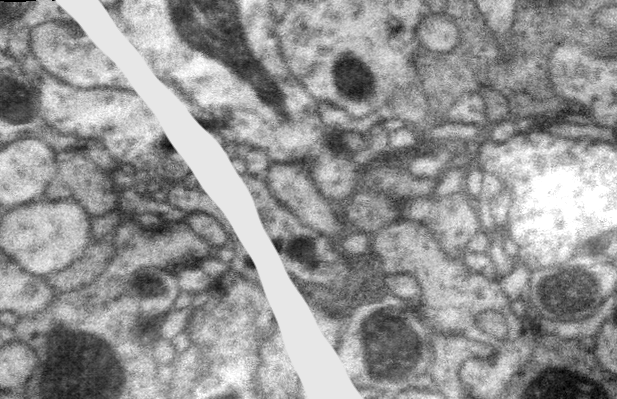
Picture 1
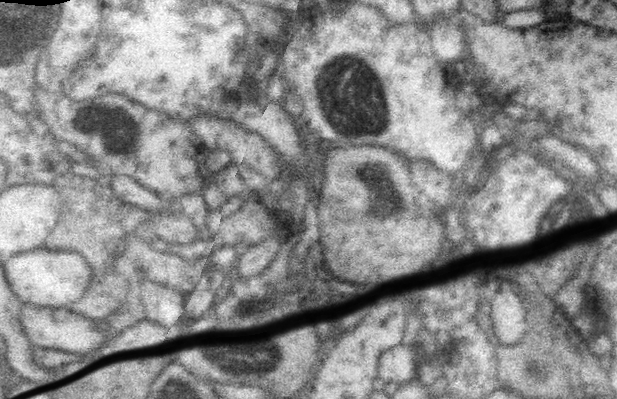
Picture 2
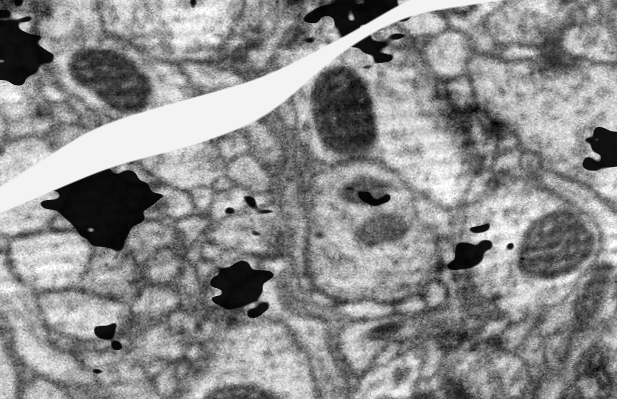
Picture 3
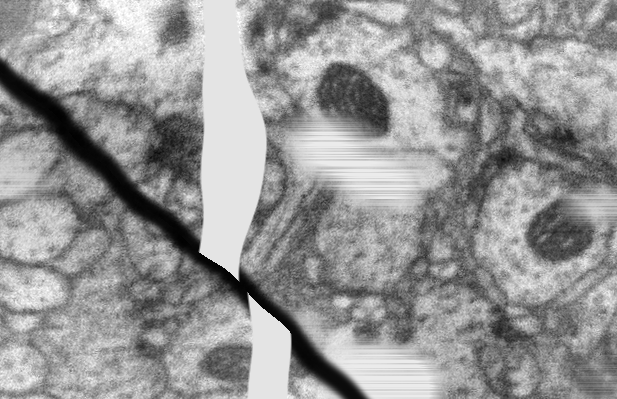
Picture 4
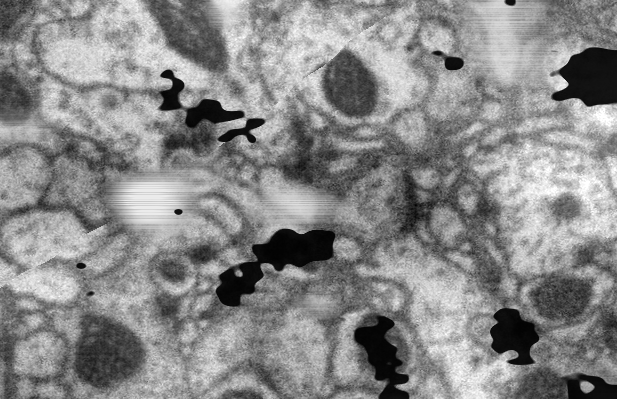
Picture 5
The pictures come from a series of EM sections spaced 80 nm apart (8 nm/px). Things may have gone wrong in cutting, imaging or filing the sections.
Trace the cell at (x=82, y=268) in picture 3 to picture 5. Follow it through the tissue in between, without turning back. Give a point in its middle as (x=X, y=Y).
(x=45, y=240)

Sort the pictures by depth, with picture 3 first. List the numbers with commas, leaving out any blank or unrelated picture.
3, 2, 4, 5, 1

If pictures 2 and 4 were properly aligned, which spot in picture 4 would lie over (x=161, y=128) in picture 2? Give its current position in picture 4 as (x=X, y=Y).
(x=126, y=122)

